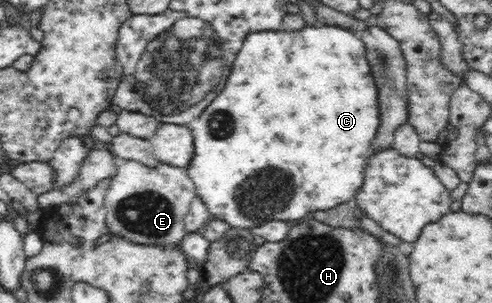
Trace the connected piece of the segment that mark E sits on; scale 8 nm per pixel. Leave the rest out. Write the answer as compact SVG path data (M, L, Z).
M117 159L116 173L104 196L109 231L133 244L180 246L185 237L185 216L196 196L196 186L186 168L165 163L148 167L143 163Z

